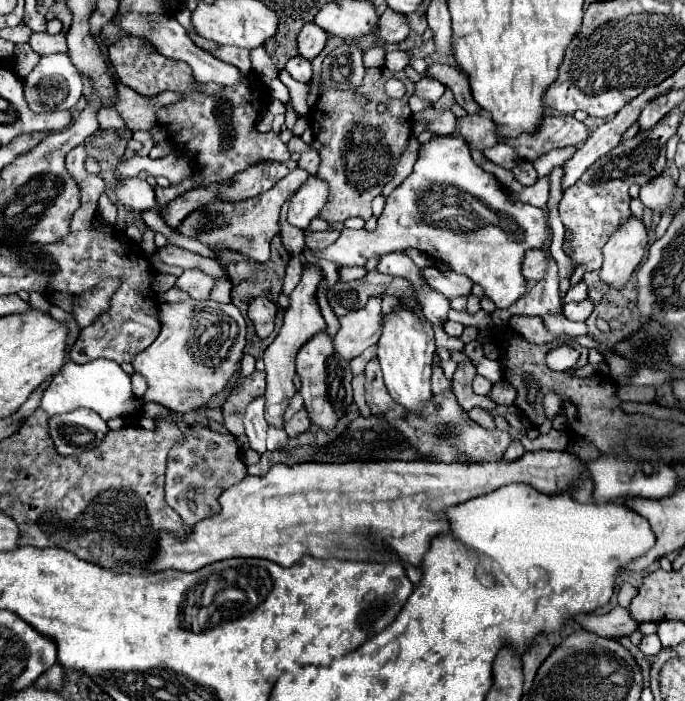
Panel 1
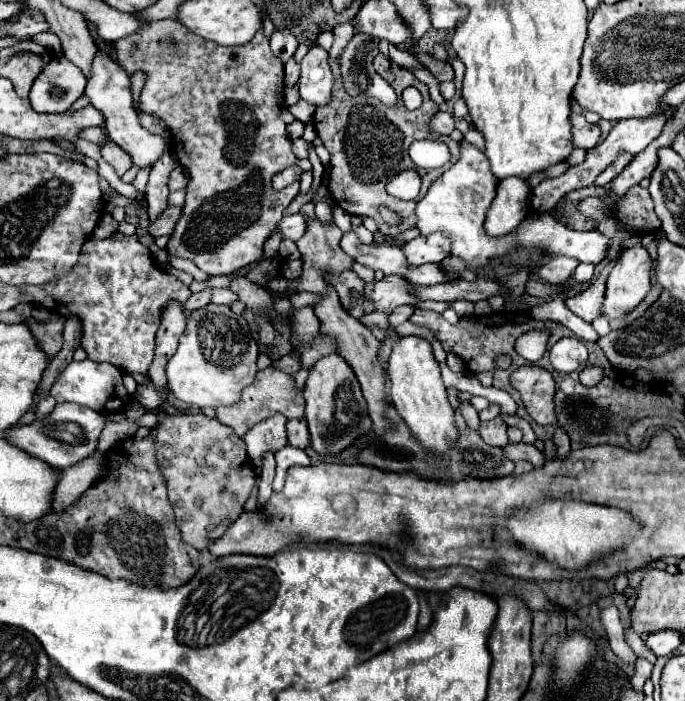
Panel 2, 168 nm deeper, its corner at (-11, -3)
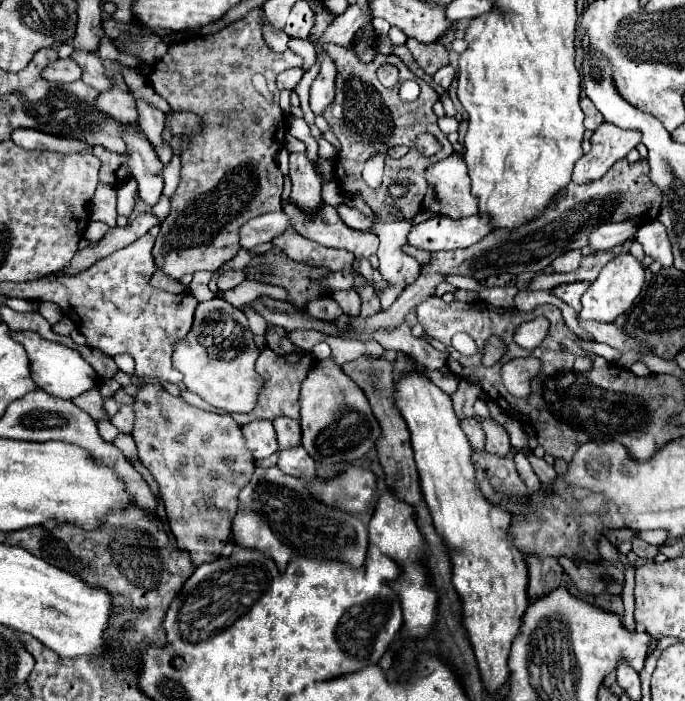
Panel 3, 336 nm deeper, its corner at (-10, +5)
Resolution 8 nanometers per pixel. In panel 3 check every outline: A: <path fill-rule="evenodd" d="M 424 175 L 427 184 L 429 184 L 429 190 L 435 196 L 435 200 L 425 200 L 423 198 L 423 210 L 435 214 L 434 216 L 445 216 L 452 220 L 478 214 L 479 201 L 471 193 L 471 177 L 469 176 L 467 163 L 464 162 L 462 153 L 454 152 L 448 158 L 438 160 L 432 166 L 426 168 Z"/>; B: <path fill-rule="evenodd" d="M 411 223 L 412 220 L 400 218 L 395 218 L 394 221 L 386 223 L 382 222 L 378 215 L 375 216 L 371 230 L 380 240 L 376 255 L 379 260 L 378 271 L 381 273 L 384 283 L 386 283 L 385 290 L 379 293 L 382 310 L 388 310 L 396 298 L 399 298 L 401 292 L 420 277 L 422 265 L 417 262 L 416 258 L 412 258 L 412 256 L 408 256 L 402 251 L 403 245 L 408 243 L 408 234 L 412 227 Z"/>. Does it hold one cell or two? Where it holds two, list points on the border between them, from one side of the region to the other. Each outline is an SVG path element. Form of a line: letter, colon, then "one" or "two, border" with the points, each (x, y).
A: one
B: one

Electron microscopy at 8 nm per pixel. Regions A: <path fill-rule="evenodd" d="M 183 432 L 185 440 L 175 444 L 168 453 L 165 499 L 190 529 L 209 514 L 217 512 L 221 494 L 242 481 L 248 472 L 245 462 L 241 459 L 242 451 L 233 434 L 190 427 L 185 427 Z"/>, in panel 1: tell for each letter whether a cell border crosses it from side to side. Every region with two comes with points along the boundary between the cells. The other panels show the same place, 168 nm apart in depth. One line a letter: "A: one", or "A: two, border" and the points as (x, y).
A: one

